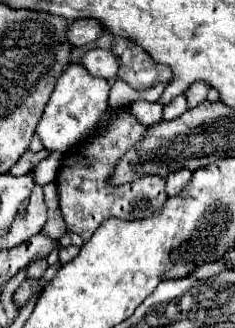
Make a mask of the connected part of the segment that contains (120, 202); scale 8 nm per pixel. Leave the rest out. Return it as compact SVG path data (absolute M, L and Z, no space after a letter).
M120 111L110 127L106 129L104 135L96 135L90 141L84 141L76 147L72 147L68 153L62 157L62 167L58 171L58 191L60 191L60 209L68 227L68 233L60 239L62 247L68 245L78 245L82 247L84 241L88 241L94 231L102 225L102 221L110 217L122 217L122 219L142 219L152 215L154 211L162 209L166 201L166 191L164 191L164 179L158 175L144 175L142 179L134 183L126 183L120 187L112 187L106 183L106 177L112 173L112 161L120 159L130 147L140 143L144 135L144 125L140 125L128 111Z

